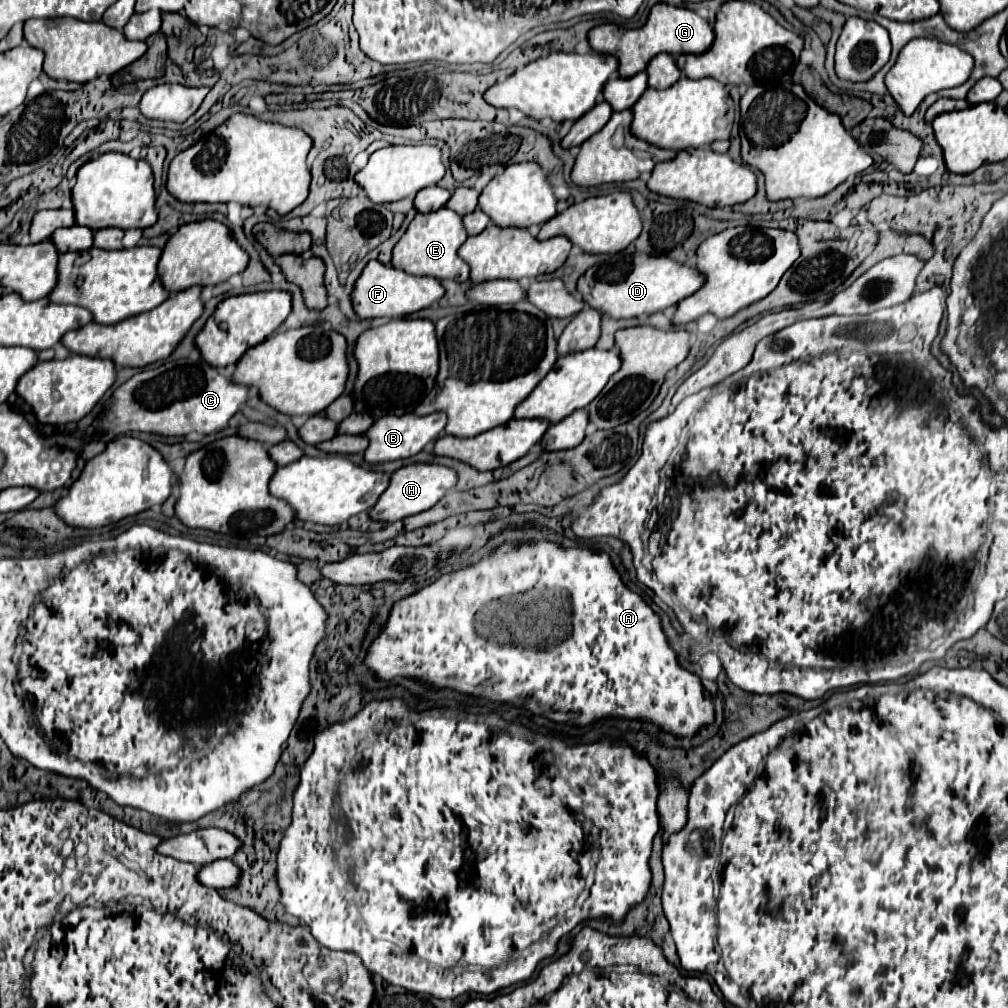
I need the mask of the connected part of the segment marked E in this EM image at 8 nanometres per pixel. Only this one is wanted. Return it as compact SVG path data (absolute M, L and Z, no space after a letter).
M443 207L439 211L431 211L431 213L417 213L415 219L411 221L407 233L395 245L391 265L395 269L407 271L411 275L431 275L435 279L467 281L469 265L457 255L459 247L467 241L467 237L469 235L465 231L463 219L447 207Z

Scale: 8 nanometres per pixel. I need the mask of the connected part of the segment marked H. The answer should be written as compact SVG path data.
M435 463L405 465L393 473L391 485L383 493L383 497L379 497L375 509L371 509L369 515L371 515L371 519L393 523L393 521L405 519L409 515L423 513L423 511L431 509L435 503L439 503L451 489L455 489L457 481L459 481L457 471L451 467L445 467L445 465L435 465Z

